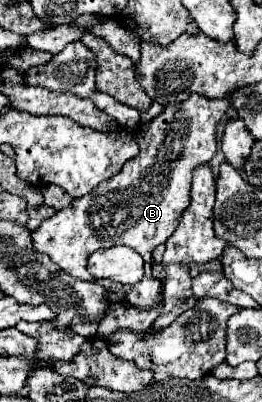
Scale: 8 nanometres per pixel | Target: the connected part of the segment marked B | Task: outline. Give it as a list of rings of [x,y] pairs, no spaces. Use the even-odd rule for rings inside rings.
[[[190,94],[184,102],[166,104],[152,122],[140,126],[136,136],[140,156],[128,160],[116,176],[100,182],[88,196],[74,198],[70,206],[58,210],[52,218],[46,218],[36,230],[32,230],[34,250],[46,254],[66,274],[80,280],[94,280],[136,308],[150,310],[160,304],[162,286],[150,274],[152,250],[174,232],[180,212],[188,206],[192,170],[210,162],[214,156],[218,146],[216,128],[228,108],[228,98],[206,98],[200,94]],[[118,244],[134,248],[146,262],[146,278],[136,286],[96,280],[90,272],[86,272],[86,262],[92,252]]]

